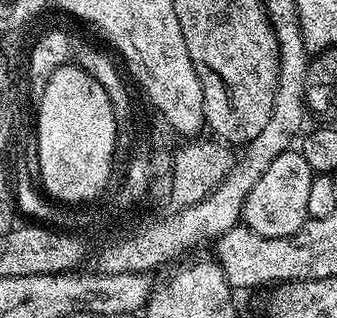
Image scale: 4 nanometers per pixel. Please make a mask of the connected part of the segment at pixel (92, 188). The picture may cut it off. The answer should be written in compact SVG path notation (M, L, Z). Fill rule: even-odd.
M69 62L58 68L54 74L50 75L50 82L46 85L46 90L42 94L39 108L36 111L36 138L37 138L37 156L40 163L40 183L43 191L47 193L53 201L61 202L65 200L68 204L77 204L80 206L84 203L84 196L96 192L99 184L104 184L104 176L106 175L106 166L108 165L108 156L112 152L112 139L116 137L116 120L115 112L111 107L110 98L107 96L106 90L102 85L93 78L86 69L77 67L75 63Z

